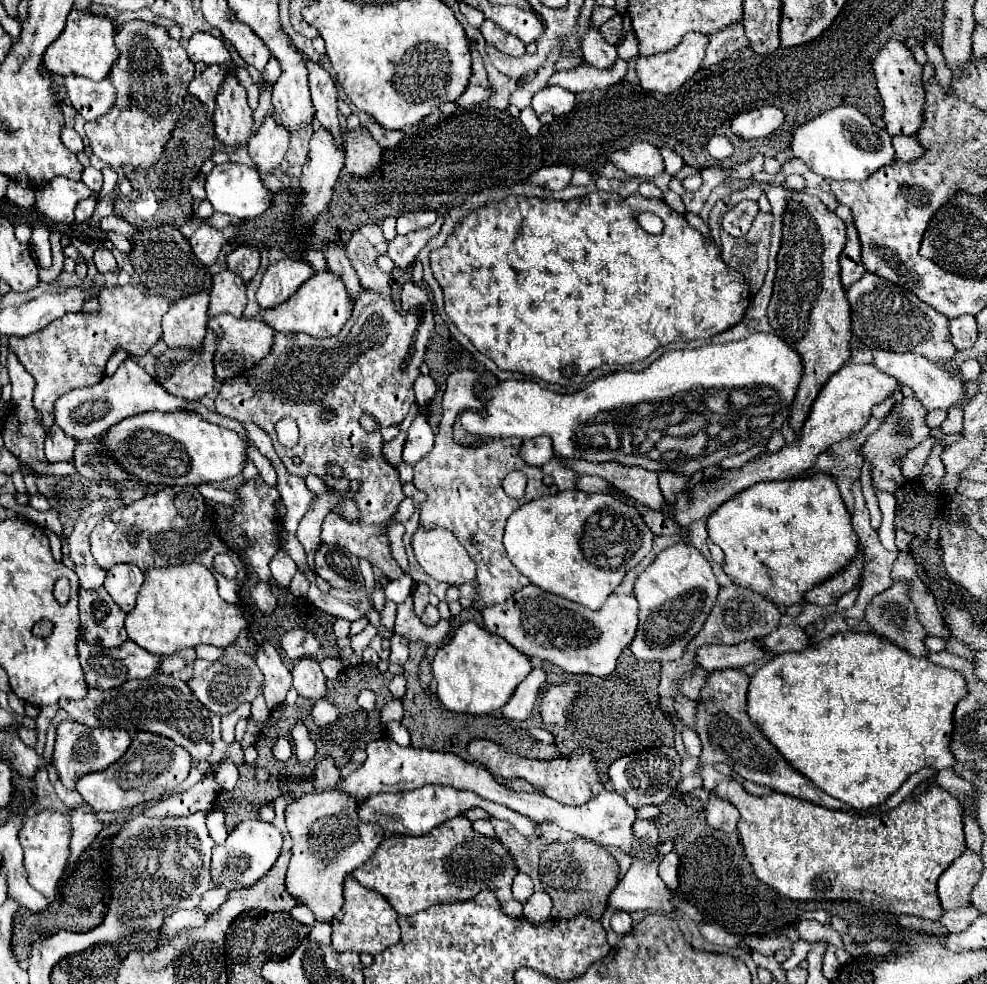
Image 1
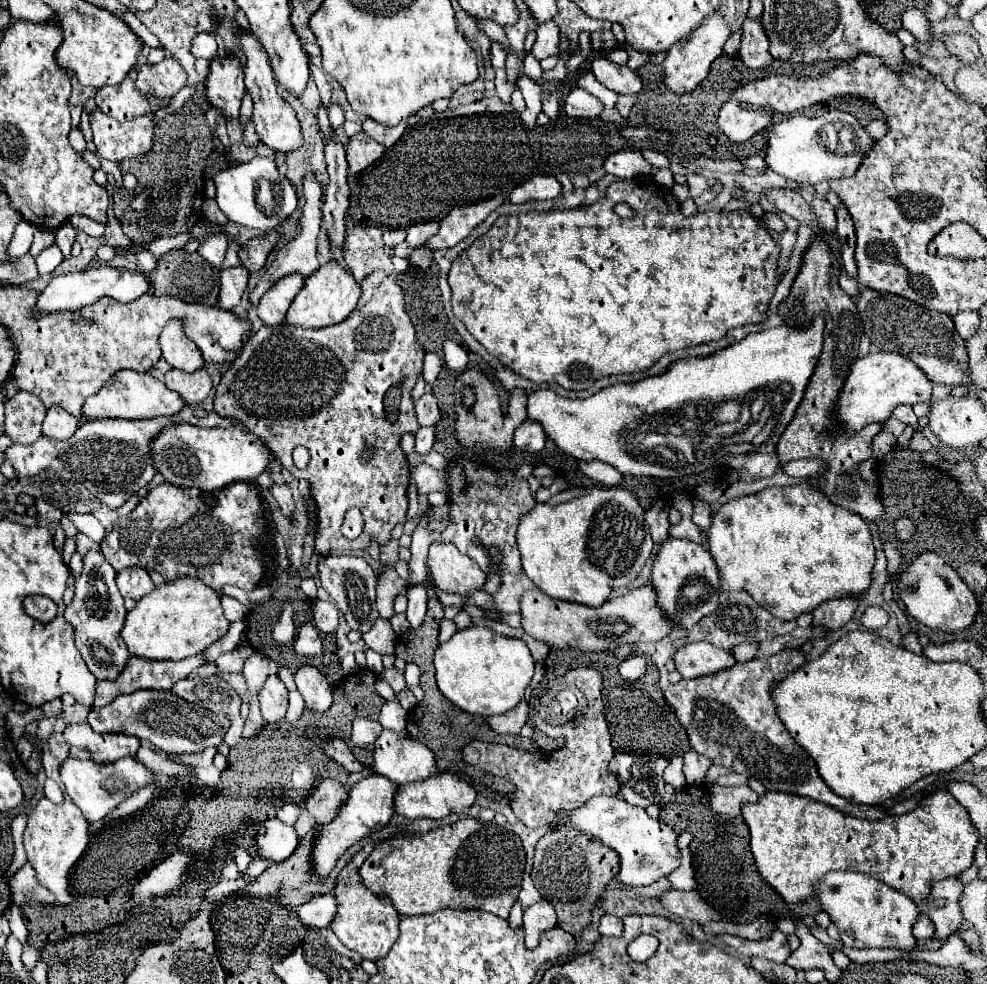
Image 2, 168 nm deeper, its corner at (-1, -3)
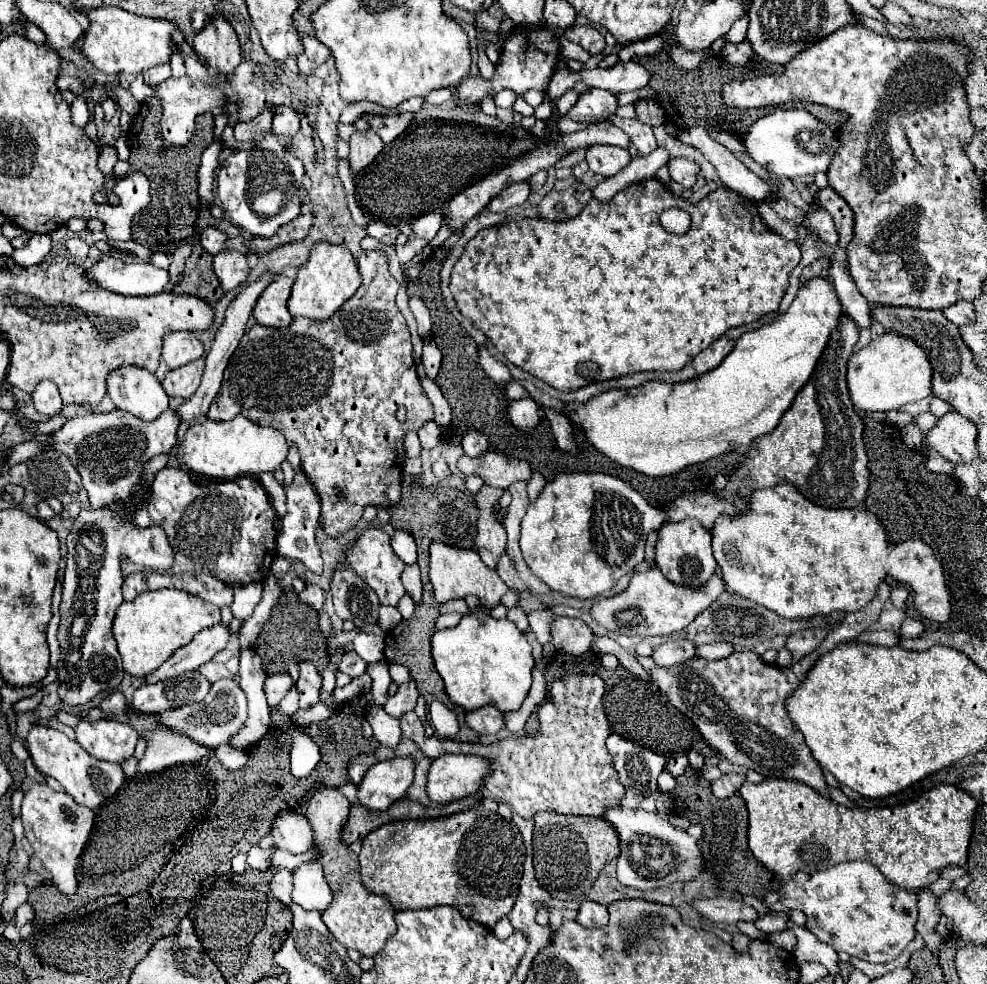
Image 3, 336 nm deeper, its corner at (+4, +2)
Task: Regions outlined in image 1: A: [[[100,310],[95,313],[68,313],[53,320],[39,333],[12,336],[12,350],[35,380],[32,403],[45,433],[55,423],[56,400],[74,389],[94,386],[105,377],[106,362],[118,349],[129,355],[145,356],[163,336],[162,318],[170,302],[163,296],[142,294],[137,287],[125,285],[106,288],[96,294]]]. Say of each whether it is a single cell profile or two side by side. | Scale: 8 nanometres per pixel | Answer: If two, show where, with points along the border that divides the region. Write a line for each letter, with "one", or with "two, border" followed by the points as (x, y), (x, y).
A: one

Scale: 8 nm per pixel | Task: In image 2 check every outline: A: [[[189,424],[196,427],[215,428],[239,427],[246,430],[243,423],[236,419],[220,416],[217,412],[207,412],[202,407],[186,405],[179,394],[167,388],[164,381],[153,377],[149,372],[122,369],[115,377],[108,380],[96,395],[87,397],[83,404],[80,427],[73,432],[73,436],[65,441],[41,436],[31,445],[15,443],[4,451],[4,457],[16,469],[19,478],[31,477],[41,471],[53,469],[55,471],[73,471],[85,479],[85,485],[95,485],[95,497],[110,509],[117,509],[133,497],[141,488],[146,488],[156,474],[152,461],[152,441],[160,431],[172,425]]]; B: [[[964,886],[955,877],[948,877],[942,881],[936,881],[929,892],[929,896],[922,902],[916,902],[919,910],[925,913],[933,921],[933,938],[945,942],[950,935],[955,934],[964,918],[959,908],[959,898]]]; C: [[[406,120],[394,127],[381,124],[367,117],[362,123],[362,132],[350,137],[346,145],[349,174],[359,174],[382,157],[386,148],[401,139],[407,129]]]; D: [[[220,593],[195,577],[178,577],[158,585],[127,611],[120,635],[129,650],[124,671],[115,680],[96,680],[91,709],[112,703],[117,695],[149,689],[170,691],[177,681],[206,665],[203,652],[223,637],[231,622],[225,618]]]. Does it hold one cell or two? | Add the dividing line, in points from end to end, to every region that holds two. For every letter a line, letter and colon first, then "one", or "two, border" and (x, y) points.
A: two, border (185, 404), (179, 412), (171, 417), (155, 416), (145, 419), (93, 418), (80, 424)
B: one
C: two, border (362, 132), (374, 139), (386, 147)
D: two, border (202, 652), (178, 660), (150, 660), (133, 655), (130, 656)

